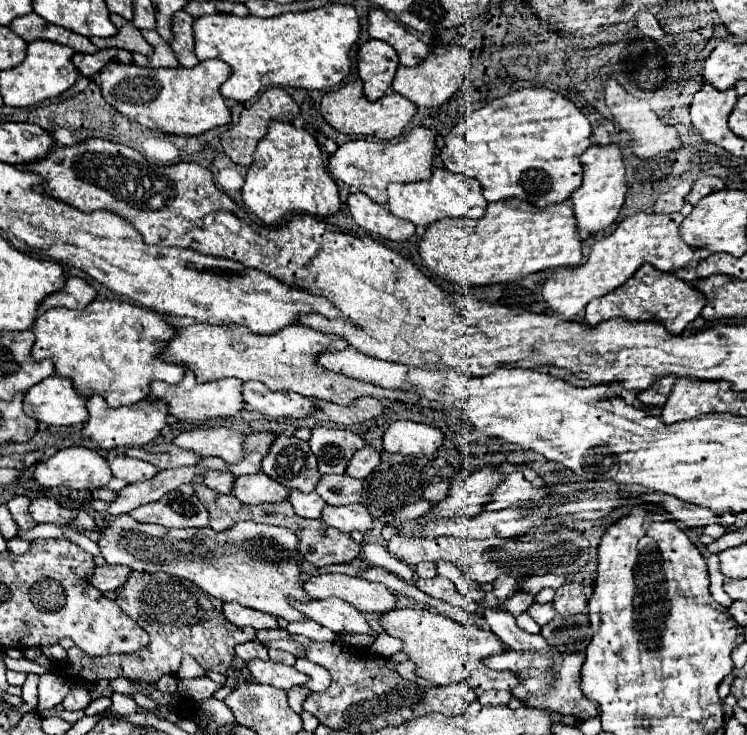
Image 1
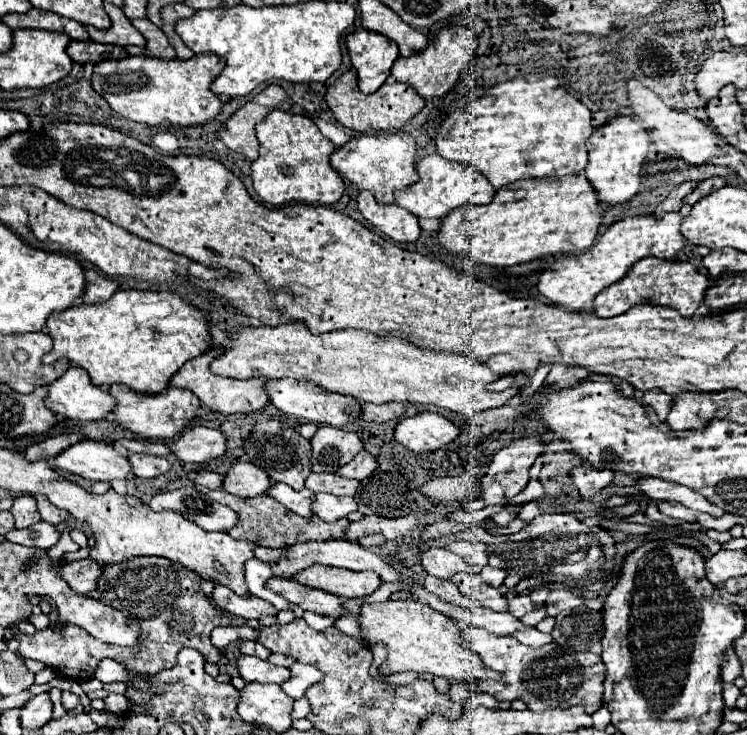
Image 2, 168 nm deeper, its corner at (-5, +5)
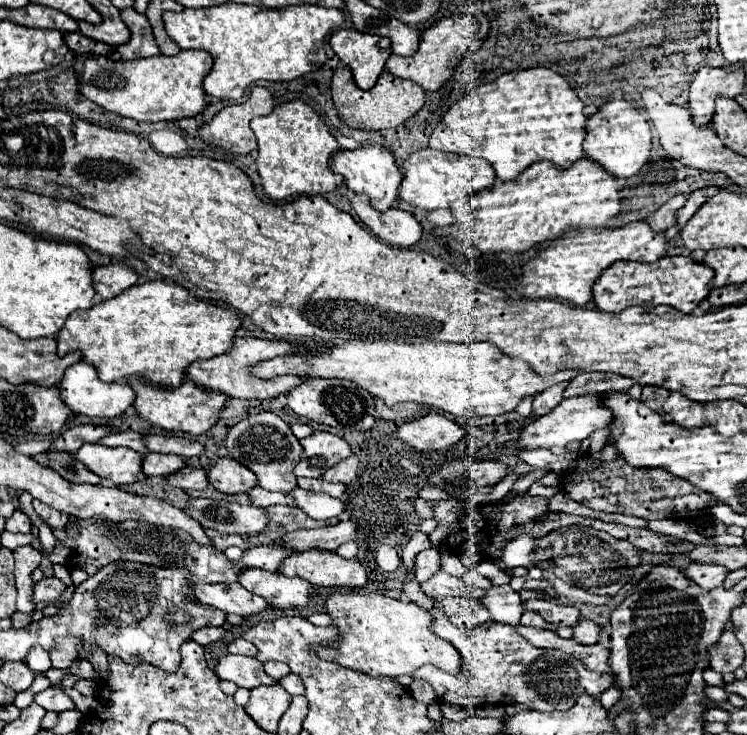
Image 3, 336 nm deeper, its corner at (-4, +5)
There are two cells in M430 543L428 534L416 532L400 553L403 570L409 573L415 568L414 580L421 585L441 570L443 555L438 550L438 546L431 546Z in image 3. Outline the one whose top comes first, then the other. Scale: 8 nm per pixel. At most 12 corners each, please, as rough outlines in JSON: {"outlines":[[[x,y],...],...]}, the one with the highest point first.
{"outlines":[[[416,532],[400,553],[403,570],[415,568],[421,550],[431,548],[429,535]],[[438,546],[421,550],[415,558],[416,578],[430,580],[441,570]]]}

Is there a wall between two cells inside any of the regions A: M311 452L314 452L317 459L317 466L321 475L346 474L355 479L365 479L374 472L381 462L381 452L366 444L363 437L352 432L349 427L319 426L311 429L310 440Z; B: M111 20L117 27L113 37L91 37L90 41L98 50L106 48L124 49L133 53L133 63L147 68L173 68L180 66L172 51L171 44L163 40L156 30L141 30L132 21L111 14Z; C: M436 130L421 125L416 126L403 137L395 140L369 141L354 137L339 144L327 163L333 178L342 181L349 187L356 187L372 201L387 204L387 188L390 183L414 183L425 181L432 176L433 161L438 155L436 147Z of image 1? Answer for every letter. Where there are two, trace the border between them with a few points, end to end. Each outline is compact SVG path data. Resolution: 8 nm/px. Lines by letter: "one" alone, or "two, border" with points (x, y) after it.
A: two, border (367, 444), (353, 454), (346, 466), (345, 473)
B: two, border (141, 30), (141, 35), (151, 46), (152, 52), (149, 55), (133, 53)
C: one

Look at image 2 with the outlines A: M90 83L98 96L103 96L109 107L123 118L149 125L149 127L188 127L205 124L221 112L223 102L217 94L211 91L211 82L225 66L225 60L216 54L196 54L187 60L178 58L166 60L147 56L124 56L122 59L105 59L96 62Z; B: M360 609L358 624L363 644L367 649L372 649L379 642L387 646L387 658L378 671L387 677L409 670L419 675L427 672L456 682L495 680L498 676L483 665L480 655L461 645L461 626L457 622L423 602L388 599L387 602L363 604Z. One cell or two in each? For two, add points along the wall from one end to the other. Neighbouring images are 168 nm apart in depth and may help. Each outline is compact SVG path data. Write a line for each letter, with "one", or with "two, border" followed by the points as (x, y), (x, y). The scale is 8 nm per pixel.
A: one
B: one

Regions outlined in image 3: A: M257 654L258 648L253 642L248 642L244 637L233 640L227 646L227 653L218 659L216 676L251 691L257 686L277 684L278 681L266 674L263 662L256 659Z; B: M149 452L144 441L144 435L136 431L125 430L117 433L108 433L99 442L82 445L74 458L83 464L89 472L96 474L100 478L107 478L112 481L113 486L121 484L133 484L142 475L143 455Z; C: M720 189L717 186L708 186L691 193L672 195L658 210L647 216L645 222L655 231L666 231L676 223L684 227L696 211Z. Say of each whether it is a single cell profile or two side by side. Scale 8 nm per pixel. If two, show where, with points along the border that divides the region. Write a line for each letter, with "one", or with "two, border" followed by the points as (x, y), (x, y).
A: two, border (227, 653), (245, 654), (255, 657)
B: two, border (98, 442), (108, 446), (125, 446), (138, 451), (142, 455)
C: two, border (689, 193), (685, 203), (676, 213), (677, 222)

